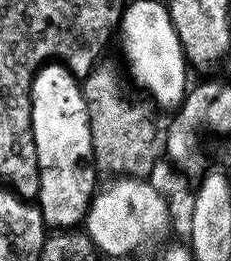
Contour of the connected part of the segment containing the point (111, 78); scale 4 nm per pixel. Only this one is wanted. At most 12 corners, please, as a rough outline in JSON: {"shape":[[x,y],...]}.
{"shape":[[99,63],[80,81],[94,164],[150,179],[164,153],[151,102]]}

